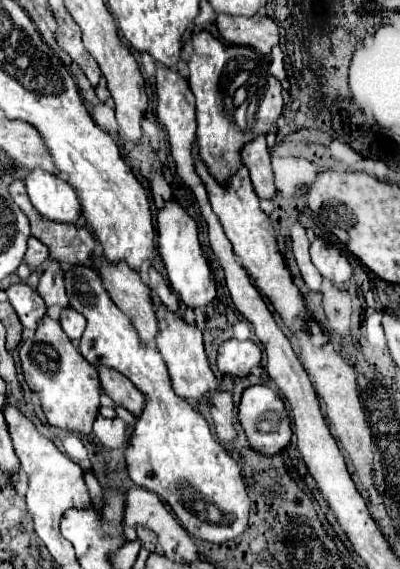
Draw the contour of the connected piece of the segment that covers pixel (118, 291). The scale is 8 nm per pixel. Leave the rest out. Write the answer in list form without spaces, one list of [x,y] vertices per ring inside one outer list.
[[[102,258],[102,266],[98,268],[98,274],[104,280],[104,286],[112,298],[112,302],[130,318],[130,322],[134,324],[140,342],[146,346],[156,346],[156,336],[158,336],[158,318],[156,318],[156,310],[154,310],[154,298],[150,294],[150,288],[144,284],[144,280],[140,278],[138,272],[130,270],[126,266],[126,262],[120,264],[108,264]]]

